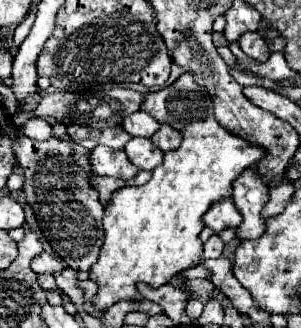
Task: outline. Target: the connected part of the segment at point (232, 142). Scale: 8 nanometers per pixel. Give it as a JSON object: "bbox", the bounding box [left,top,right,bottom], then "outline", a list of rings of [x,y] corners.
{"bbox":[90,72,264,310],"outline":[[[184,72],[174,84],[160,88],[158,92],[146,92],[142,98],[142,110],[148,112],[152,118],[160,120],[160,124],[168,124],[182,134],[180,148],[166,152],[164,162],[152,170],[152,178],[144,186],[124,186],[116,190],[106,206],[104,214],[104,230],[106,240],[100,250],[98,262],[90,268],[90,278],[98,282],[100,290],[94,296],[94,304],[98,310],[110,308],[114,302],[132,298],[140,300],[142,296],[136,290],[136,282],[146,282],[150,286],[162,286],[180,270],[192,268],[202,260],[202,242],[198,234],[202,232],[202,216],[208,208],[220,200],[232,196],[232,182],[248,168],[256,166],[264,156],[262,146],[254,146],[246,138],[226,130],[216,118],[212,100],[204,86],[196,84],[190,72]]]}

